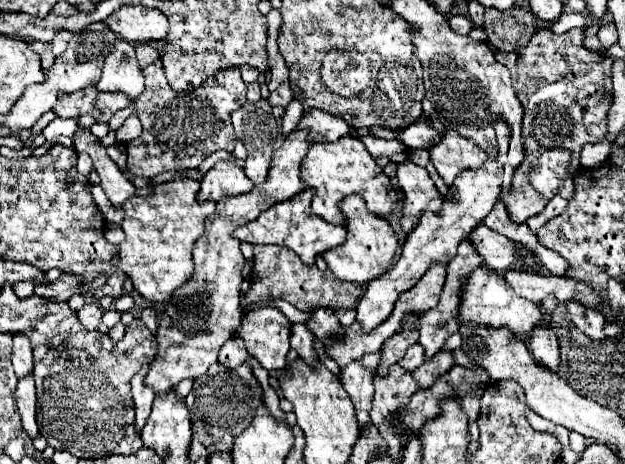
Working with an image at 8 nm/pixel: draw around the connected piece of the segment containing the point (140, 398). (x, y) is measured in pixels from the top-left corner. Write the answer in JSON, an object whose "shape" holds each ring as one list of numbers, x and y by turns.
{"shape":[[144,366,134,378,132,378,132,394,134,394,134,406,136,406,136,420,134,420,134,426,136,426,136,432,140,434,148,416,150,416,150,410,152,410,152,402,154,402,154,392,152,388,144,386,144,376,148,372,148,366]]}

